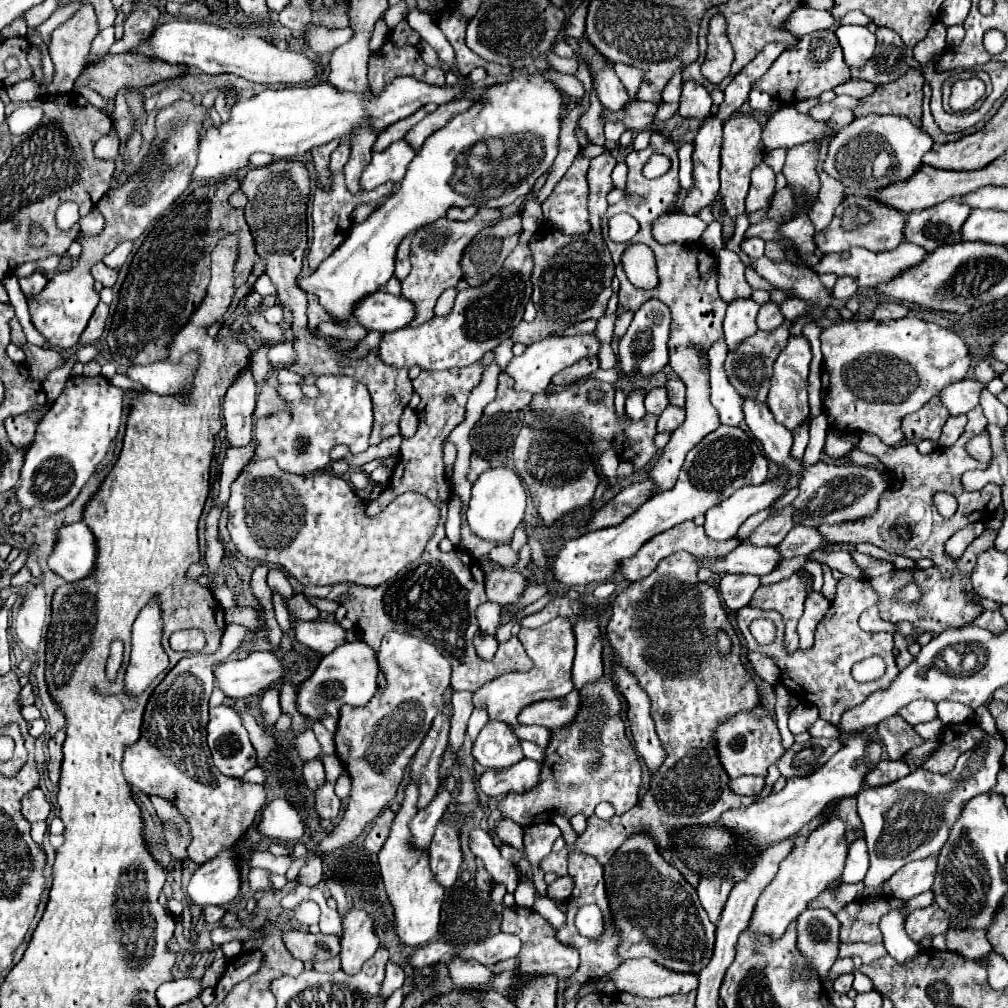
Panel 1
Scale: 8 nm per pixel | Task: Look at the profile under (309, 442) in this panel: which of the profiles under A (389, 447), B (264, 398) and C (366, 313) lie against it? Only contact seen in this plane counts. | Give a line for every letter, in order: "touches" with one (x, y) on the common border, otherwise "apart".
A: touches (359, 453)
B: touches (274, 413)
C: apart

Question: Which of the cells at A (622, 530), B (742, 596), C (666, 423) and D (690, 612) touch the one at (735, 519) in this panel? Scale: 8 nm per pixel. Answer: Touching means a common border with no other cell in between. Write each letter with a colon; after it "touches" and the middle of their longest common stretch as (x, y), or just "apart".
A: touches (732, 492)
B: apart
C: apart
D: apart

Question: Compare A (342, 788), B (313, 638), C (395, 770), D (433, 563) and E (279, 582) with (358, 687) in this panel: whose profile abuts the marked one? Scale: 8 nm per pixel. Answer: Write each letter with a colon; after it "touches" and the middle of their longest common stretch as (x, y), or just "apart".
A: apart
B: touches (333, 650)
C: touches (356, 706)
D: touches (368, 646)
E: apart

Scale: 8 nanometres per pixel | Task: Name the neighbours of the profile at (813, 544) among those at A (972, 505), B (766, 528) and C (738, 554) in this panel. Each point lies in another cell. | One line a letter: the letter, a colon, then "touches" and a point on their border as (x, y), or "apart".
A: touches (824, 536)
B: touches (784, 537)
C: touches (780, 553)

